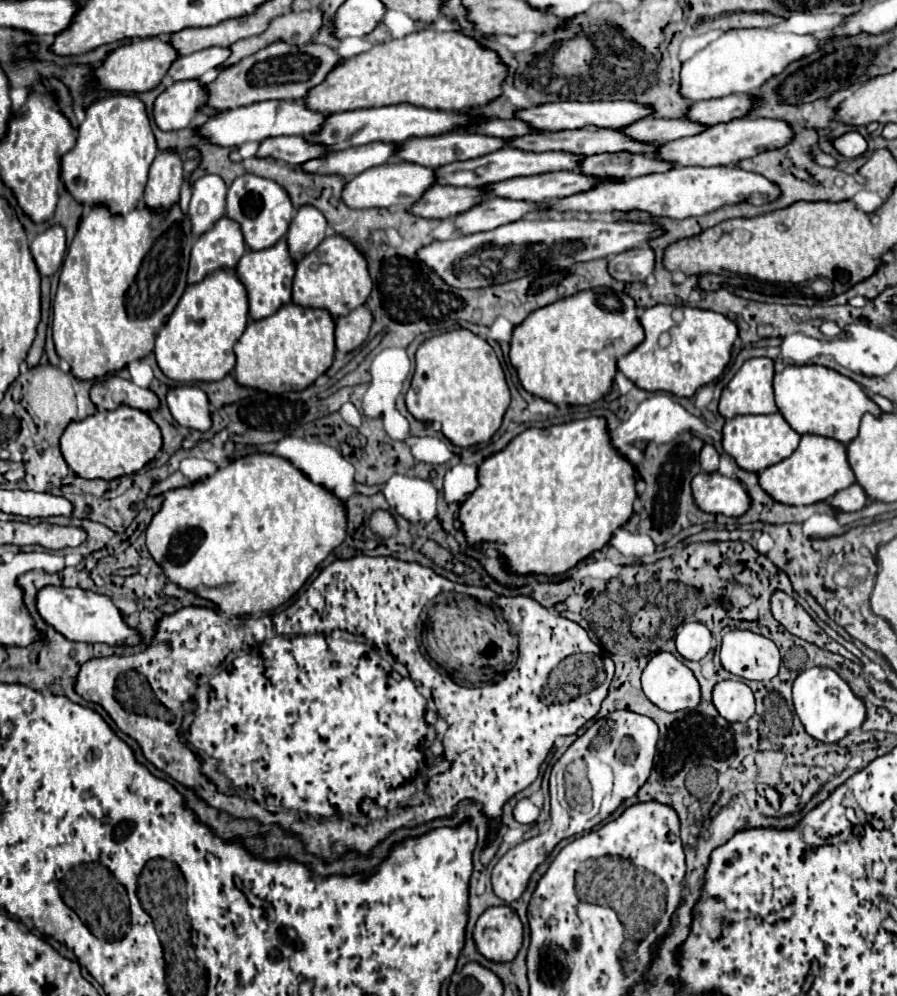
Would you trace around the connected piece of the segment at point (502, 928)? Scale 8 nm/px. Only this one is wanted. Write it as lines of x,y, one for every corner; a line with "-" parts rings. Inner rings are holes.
508,905
486,909
476,923
474,941
486,959
512,961
524,941
518,913

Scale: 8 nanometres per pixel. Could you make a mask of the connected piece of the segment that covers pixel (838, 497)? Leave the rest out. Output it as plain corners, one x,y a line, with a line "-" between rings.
854,483
850,485
848,489
842,489
838,491
832,499
830,499
830,507
834,511
842,511
842,513
852,513
852,511
860,511
864,505
866,505
866,493
864,489

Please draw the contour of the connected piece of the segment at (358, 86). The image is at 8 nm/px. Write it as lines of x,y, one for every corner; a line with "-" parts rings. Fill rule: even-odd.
428,27
402,39
376,43
370,51
342,59
320,85
306,93
304,105
318,113
396,103
412,103
416,107
438,111
466,111
496,99
504,79
506,65
494,51
482,49
474,39
462,33
434,31

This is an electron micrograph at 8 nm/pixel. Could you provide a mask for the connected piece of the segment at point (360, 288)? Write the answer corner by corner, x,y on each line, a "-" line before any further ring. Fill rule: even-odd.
340,235
326,237
312,253
296,263
294,283
292,283
292,303
300,307
326,309
334,319
348,315
352,309
366,303
372,291
372,281
368,277
368,265
364,255

